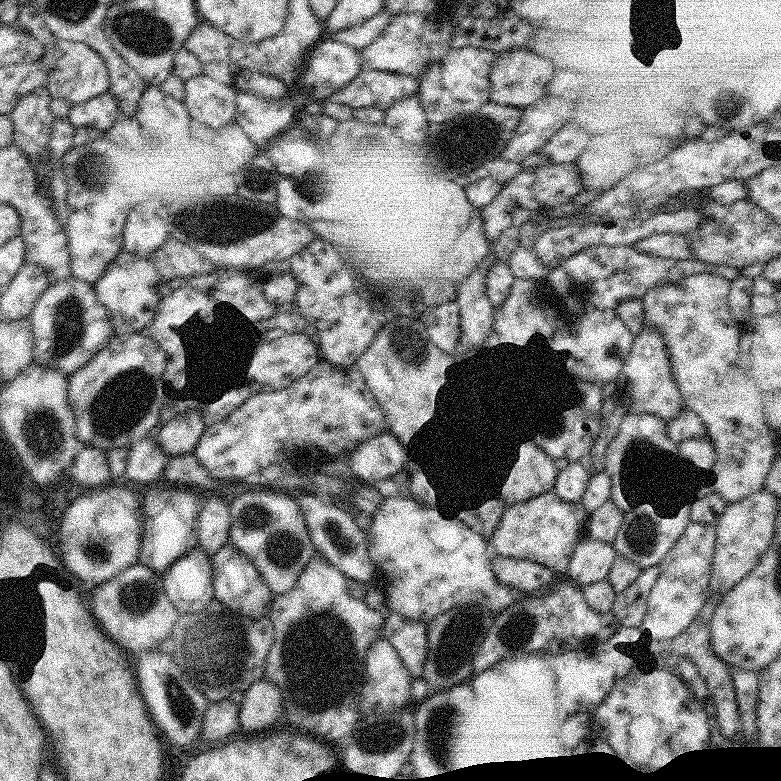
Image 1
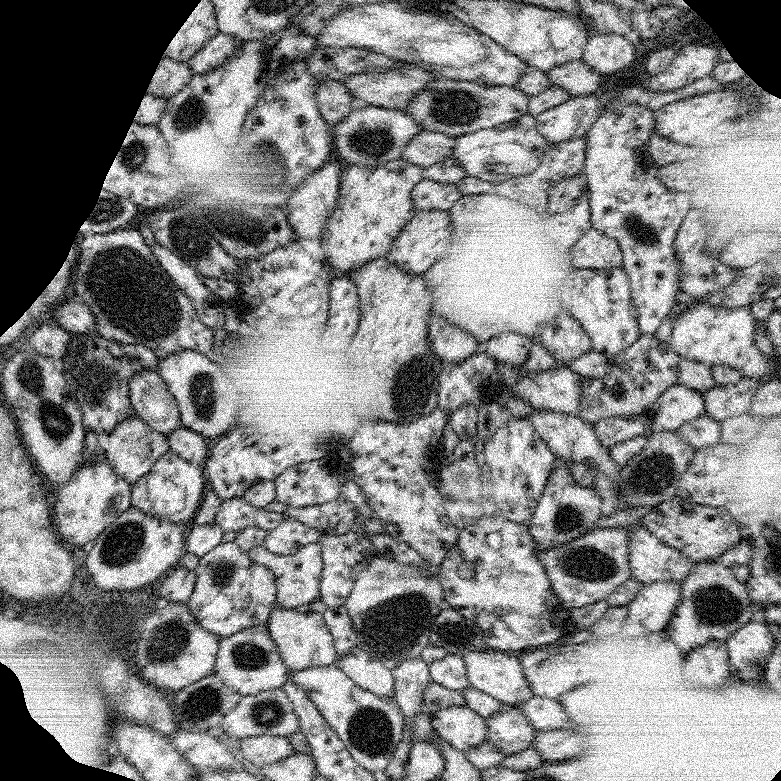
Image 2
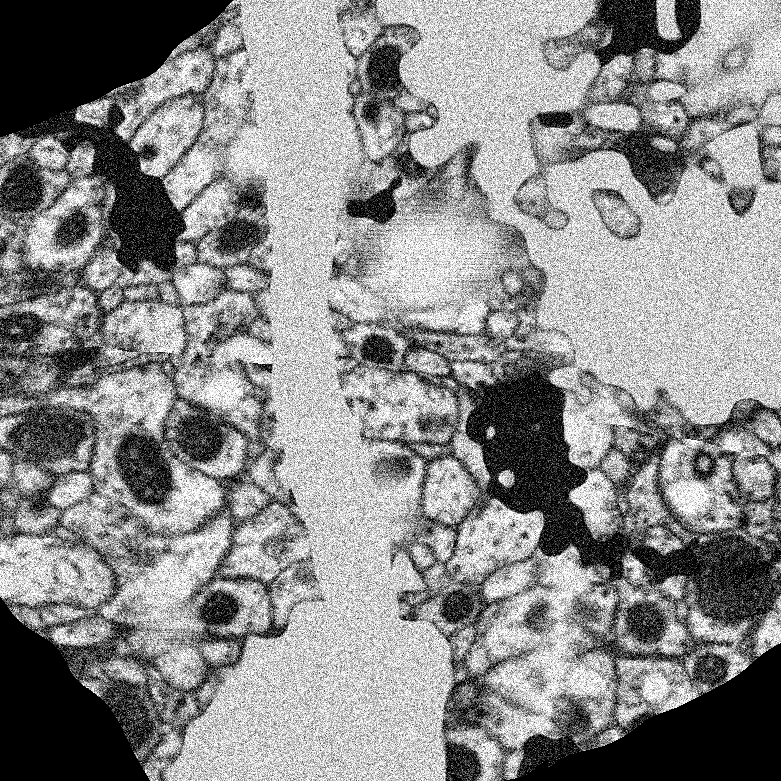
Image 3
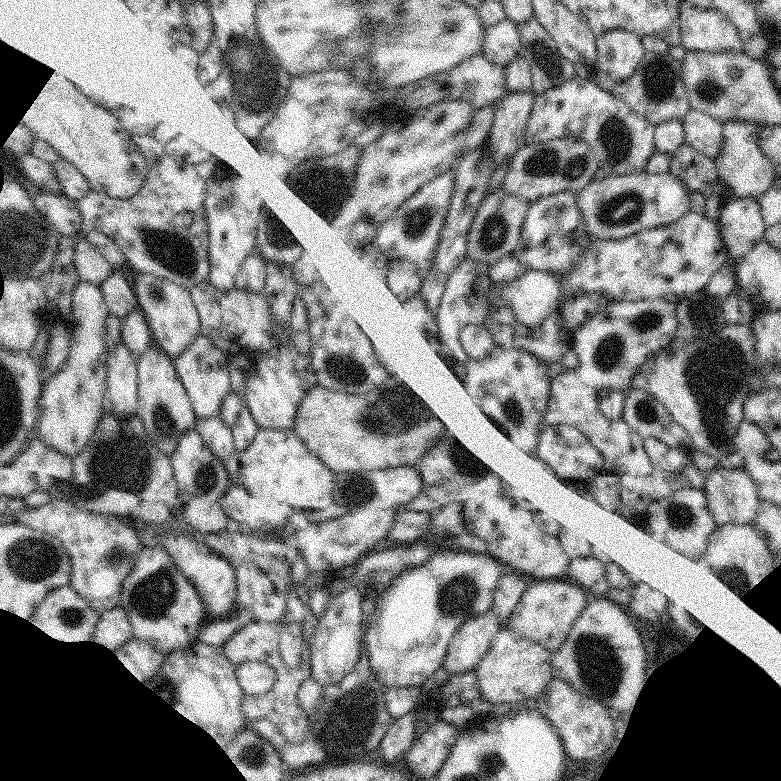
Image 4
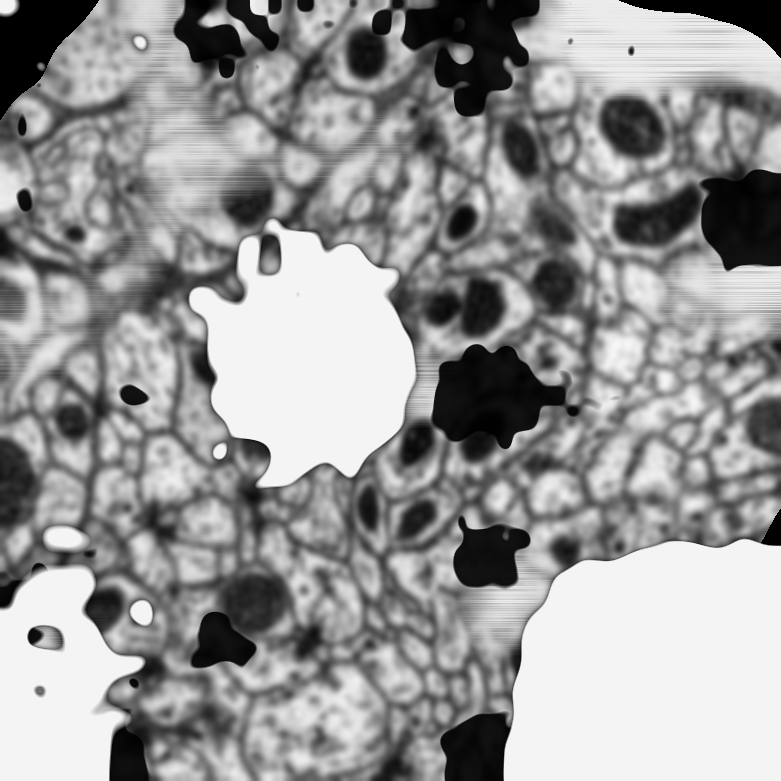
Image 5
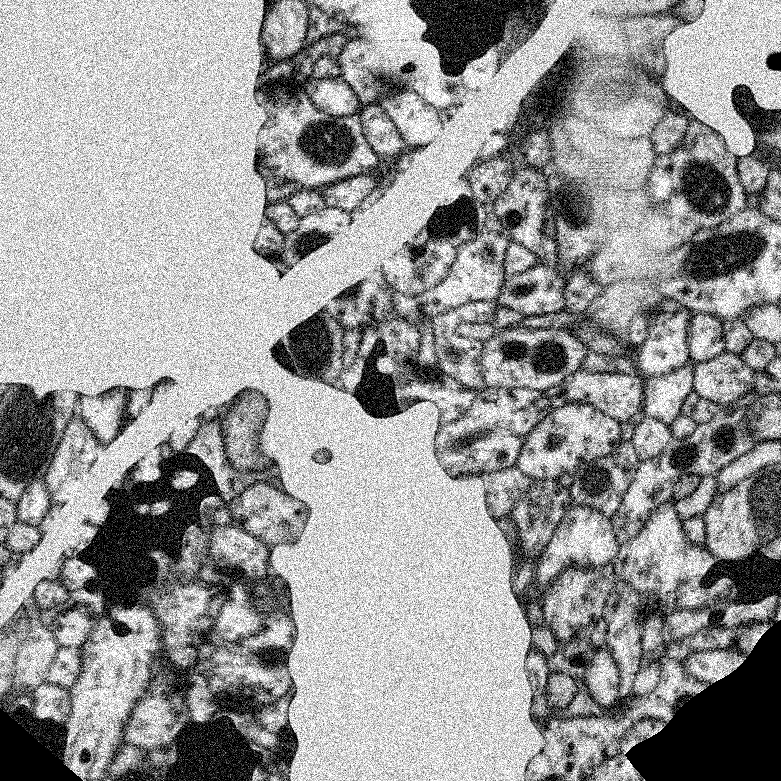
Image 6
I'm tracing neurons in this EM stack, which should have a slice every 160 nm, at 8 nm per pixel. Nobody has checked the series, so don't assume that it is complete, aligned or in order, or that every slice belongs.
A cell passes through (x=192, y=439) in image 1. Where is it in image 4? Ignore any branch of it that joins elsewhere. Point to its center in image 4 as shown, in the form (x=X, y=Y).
(x=574, y=541)

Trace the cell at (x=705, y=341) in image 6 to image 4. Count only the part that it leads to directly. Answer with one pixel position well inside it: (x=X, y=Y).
(x=778, y=338)

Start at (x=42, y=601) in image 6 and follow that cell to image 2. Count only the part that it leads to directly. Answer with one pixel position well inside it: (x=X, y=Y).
(x=604, y=54)

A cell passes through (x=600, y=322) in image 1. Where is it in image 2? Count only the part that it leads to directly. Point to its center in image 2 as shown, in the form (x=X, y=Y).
(x=562, y=230)

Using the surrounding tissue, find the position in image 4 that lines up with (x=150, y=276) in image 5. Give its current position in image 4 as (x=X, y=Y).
(x=315, y=555)

